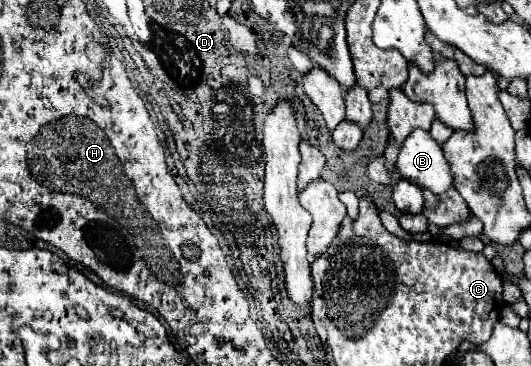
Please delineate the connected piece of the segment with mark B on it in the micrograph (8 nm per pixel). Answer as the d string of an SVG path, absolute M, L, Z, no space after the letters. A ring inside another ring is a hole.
M414 130L412 136L404 140L396 168L402 178L434 194L444 194L454 186L444 150L426 130Z

